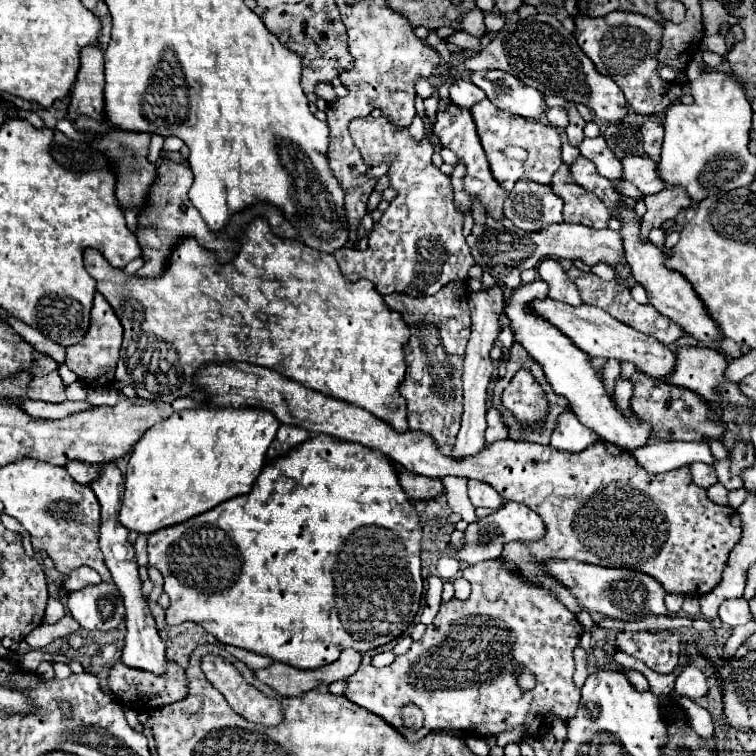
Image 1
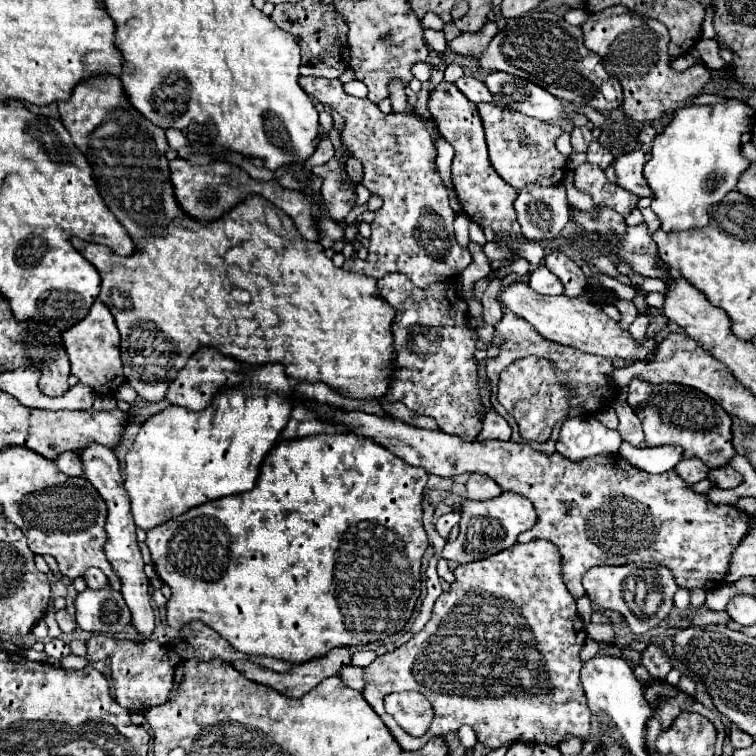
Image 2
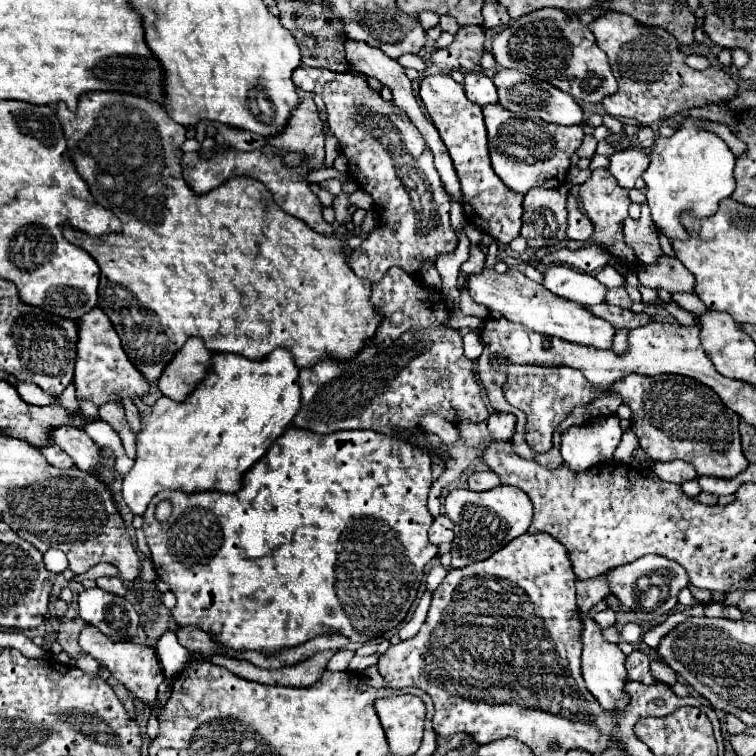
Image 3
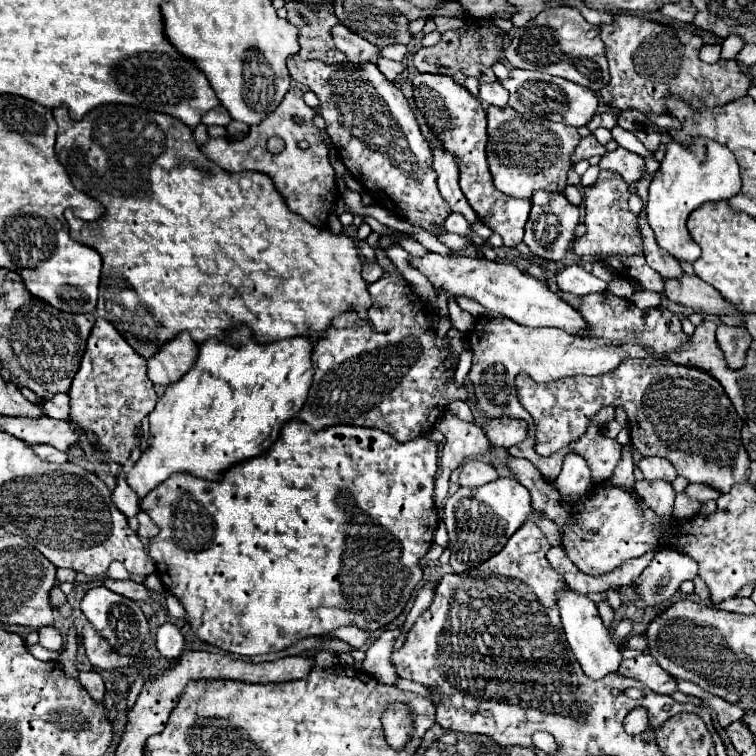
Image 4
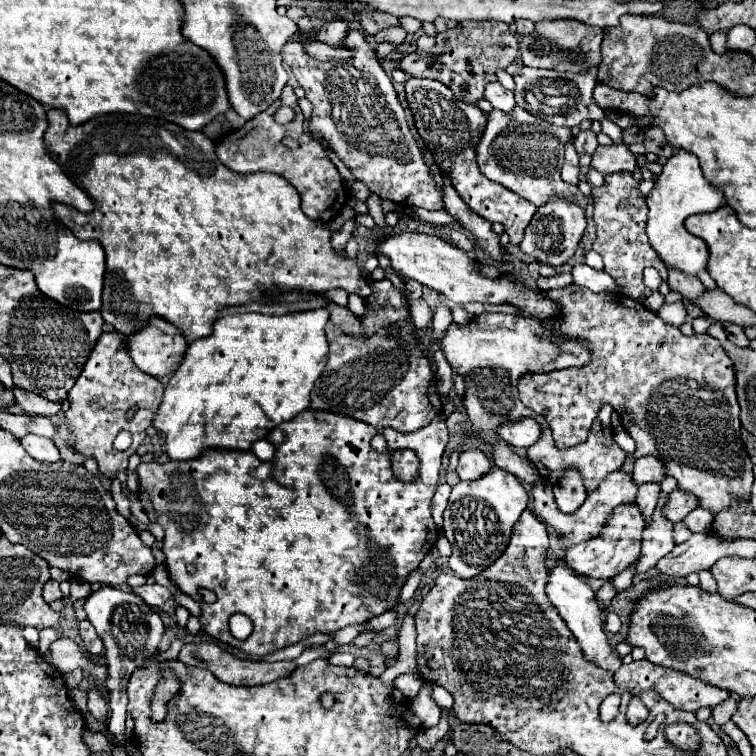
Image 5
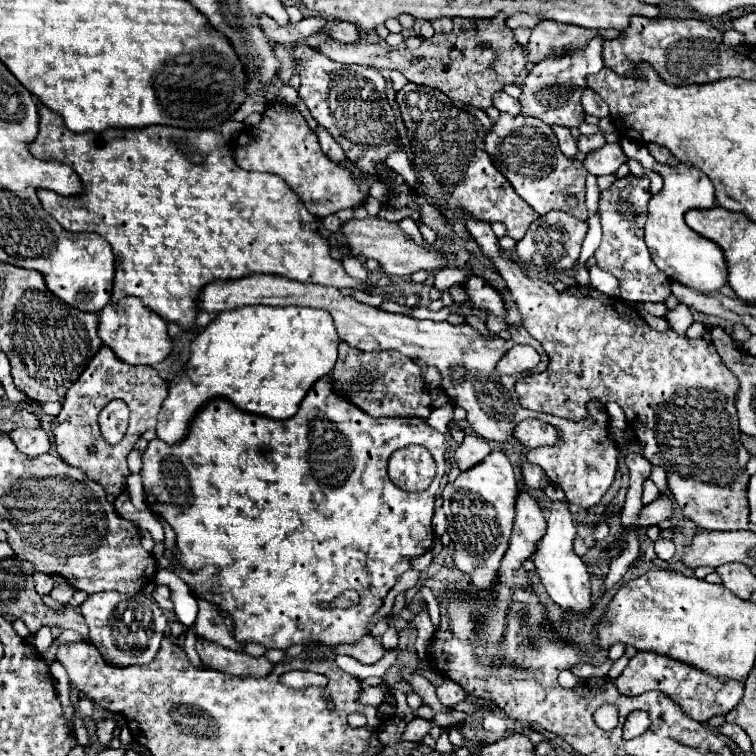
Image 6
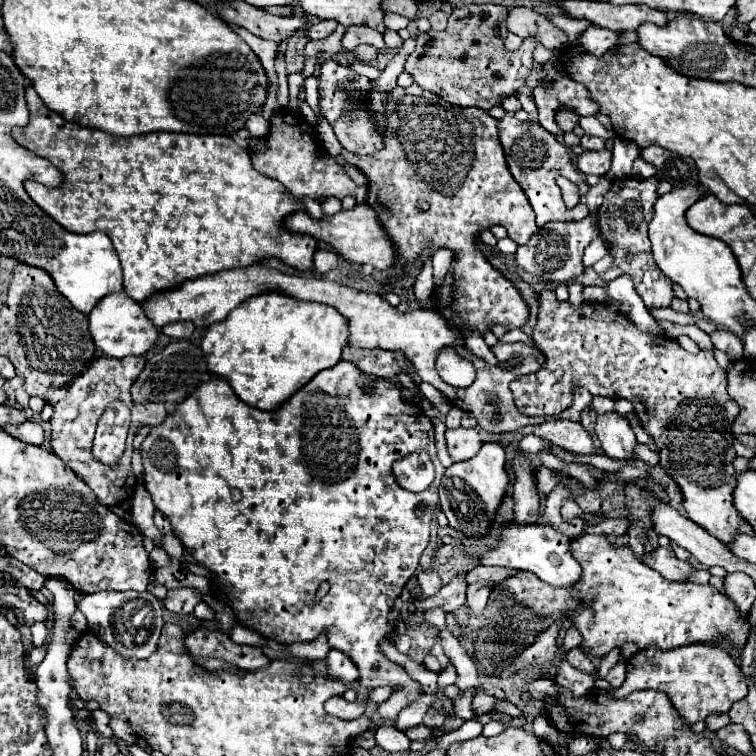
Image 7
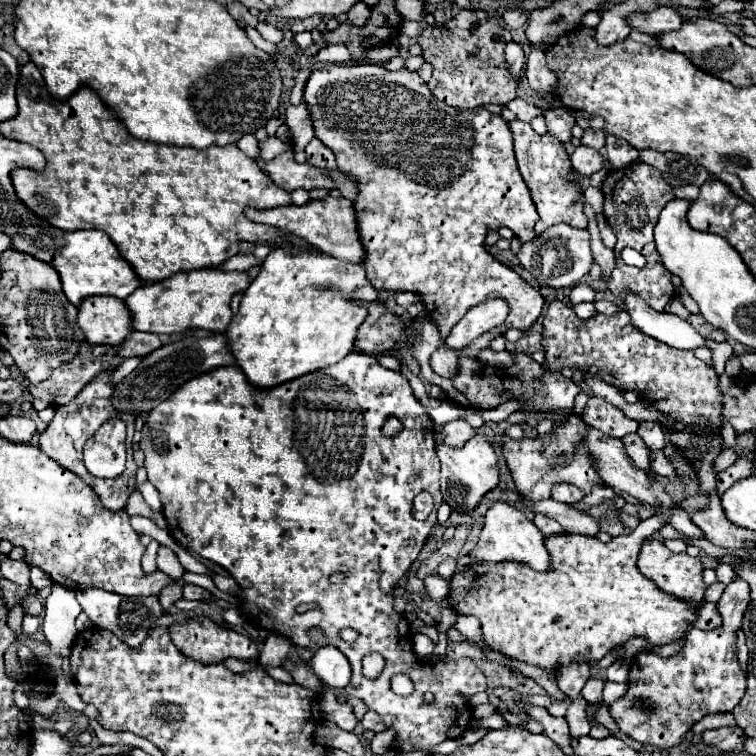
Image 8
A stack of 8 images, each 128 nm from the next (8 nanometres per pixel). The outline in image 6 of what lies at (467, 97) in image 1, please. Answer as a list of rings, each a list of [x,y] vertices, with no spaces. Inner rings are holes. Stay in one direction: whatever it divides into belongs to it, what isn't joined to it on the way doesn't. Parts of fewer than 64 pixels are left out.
[[[498,92],[494,94],[494,106],[500,110],[500,112],[508,112],[512,116],[518,116],[520,112],[520,102],[512,96],[508,96],[506,92]]]

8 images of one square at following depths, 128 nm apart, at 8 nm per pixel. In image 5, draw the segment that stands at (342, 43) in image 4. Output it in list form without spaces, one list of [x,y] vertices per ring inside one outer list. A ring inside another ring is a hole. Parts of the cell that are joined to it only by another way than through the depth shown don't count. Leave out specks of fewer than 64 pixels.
[[[330,20],[328,30],[316,30],[312,34],[312,40],[328,42],[332,46],[342,46],[342,38],[348,34],[348,26],[342,20]]]

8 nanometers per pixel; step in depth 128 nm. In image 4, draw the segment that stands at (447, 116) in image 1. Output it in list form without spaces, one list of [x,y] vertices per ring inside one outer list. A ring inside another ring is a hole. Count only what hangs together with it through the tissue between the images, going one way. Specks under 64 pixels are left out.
[[[416,74],[412,86],[418,110],[424,114],[428,126],[442,142],[444,150],[450,152],[458,162],[460,188],[468,204],[486,226],[490,226],[502,236],[504,246],[518,246],[524,236],[524,226],[528,222],[532,202],[510,198],[504,192],[498,192],[498,188],[494,188],[486,164],[486,110],[464,86],[456,84],[446,76]]]

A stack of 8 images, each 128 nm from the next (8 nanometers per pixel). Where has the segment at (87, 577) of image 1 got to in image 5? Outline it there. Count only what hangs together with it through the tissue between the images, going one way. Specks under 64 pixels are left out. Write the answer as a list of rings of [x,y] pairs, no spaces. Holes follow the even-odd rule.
[[[158,584],[138,586],[138,588],[134,588],[134,592],[136,592],[138,596],[142,596],[142,600],[146,600],[146,604],[150,604],[152,608],[160,608],[166,600],[172,598],[172,594],[168,592],[168,588],[158,586]]]

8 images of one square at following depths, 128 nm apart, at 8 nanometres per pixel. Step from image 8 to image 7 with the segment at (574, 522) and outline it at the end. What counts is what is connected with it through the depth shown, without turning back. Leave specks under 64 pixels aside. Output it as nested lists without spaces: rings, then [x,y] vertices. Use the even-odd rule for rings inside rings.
[[[604,518],[600,520],[598,524],[590,524],[586,532],[588,534],[624,534],[630,526],[630,520],[628,518]]]

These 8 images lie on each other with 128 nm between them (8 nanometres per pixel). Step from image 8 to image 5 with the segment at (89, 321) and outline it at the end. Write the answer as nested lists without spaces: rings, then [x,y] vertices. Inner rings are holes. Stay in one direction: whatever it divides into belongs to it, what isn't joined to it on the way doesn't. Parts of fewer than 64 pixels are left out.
[[[150,316],[150,320],[130,334],[124,334],[132,362],[150,376],[162,378],[176,370],[188,342],[170,322]]]

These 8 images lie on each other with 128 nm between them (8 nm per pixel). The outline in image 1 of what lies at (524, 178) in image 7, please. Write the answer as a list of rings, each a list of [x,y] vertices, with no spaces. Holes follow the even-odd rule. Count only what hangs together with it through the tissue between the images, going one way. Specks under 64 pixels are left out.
[[[482,100],[482,102],[474,104],[474,108],[470,112],[474,116],[474,122],[476,122],[478,136],[480,136],[480,142],[484,146],[484,152],[488,156],[492,176],[498,180],[498,184],[504,190],[512,190],[514,184],[520,178],[530,178],[530,180],[540,182],[540,184],[550,184],[554,172],[562,166],[562,160],[560,160],[560,134],[558,134],[558,130],[554,126],[542,124],[538,120],[526,120],[522,116],[502,112],[490,100]],[[508,146],[524,148],[528,152],[528,158],[522,160],[522,162],[508,158],[506,156]]]

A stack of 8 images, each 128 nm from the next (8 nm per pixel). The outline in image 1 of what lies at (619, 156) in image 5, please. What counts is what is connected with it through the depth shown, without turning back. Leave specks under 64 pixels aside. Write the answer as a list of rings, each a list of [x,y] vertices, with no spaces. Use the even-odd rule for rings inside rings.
[[[626,156],[620,162],[624,168],[622,178],[632,182],[644,196],[656,194],[658,190],[664,188],[662,180],[658,180],[656,174],[656,162],[650,160],[648,156]]]

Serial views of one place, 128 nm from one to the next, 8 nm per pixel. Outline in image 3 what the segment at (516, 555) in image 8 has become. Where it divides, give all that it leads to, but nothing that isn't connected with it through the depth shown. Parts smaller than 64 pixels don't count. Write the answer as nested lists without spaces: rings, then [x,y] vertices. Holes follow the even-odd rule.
[[[616,416],[598,418],[592,424],[570,428],[568,432],[564,432],[560,446],[564,464],[572,472],[582,474],[598,464],[598,456],[604,454],[612,458],[616,446],[620,444],[620,438],[622,428]],[[582,614],[582,628],[580,628],[580,642],[582,642],[582,676],[586,682],[586,688],[592,692],[592,696],[606,708],[624,708],[628,702],[628,696],[624,696],[622,688],[626,682],[626,668],[624,660],[626,656],[616,644],[610,644],[602,636],[602,628],[598,628],[596,620],[590,614]]]

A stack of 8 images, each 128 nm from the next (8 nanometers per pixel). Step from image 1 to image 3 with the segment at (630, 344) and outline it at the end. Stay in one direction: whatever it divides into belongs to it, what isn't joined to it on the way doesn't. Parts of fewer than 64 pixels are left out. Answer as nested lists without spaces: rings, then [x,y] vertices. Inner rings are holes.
[[[484,268],[482,272],[468,276],[466,290],[474,298],[474,302],[484,304],[488,310],[498,312],[506,320],[522,324],[534,332],[540,332],[546,336],[558,336],[558,338],[584,344],[584,346],[594,346],[594,348],[612,346],[614,328],[606,320],[594,318],[594,314],[590,314],[584,306],[552,294],[548,288],[542,288],[542,284],[532,282],[518,268],[508,268],[506,274],[498,274],[496,270]]]

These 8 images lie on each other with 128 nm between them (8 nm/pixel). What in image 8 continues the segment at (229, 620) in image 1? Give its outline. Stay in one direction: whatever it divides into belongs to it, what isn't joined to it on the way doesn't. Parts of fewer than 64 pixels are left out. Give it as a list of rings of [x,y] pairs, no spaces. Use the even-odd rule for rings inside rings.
[[[350,352],[344,360],[340,360],[338,364],[334,366],[328,366],[328,368],[322,368],[322,370],[314,370],[314,372],[308,372],[300,378],[294,378],[286,384],[278,384],[278,388],[258,388],[258,386],[252,386],[244,372],[236,366],[226,366],[226,368],[214,368],[206,374],[200,374],[192,380],[188,380],[186,384],[182,384],[176,392],[170,394],[168,400],[164,400],[162,404],[158,404],[146,418],[146,424],[142,428],[142,440],[140,440],[140,450],[144,452],[146,460],[144,460],[144,466],[146,466],[146,472],[148,472],[148,482],[152,482],[156,486],[156,490],[160,492],[160,498],[162,498],[162,506],[164,506],[164,516],[168,520],[168,530],[170,534],[190,552],[196,552],[200,554],[202,558],[208,558],[212,560],[214,564],[220,564],[224,566],[232,576],[234,580],[240,584],[242,588],[242,594],[238,596],[240,600],[240,606],[242,610],[246,612],[244,618],[252,624],[252,626],[258,626],[258,628],[264,628],[264,630],[270,630],[274,634],[280,634],[280,636],[286,636],[288,640],[292,640],[294,644],[298,644],[300,648],[306,648],[310,652],[318,652],[322,646],[326,644],[334,644],[348,660],[350,660],[350,666],[352,666],[352,680],[350,680],[350,686],[346,686],[346,694],[348,696],[356,696],[360,698],[368,710],[374,710],[380,720],[386,724],[386,728],[392,728],[396,732],[394,740],[392,740],[392,750],[396,752],[412,752],[412,750],[420,750],[420,752],[426,752],[426,754],[432,754],[432,750],[444,742],[444,740],[452,740],[452,738],[460,738],[468,728],[470,728],[470,722],[472,722],[472,710],[470,710],[470,704],[468,704],[468,696],[476,694],[476,692],[486,692],[486,676],[484,672],[470,660],[470,658],[462,658],[462,660],[456,660],[456,662],[450,662],[450,660],[440,660],[438,664],[430,660],[420,660],[414,652],[414,646],[412,646],[412,640],[404,640],[402,638],[402,630],[400,630],[400,622],[402,622],[402,614],[398,614],[392,606],[392,588],[396,586],[396,582],[408,572],[408,568],[412,566],[412,562],[418,558],[422,546],[426,544],[426,538],[430,536],[430,530],[436,522],[436,510],[440,508],[440,500],[442,500],[442,492],[440,492],[440,462],[438,462],[438,456],[434,452],[434,424],[430,420],[430,416],[426,414],[424,406],[416,400],[414,396],[414,390],[410,388],[410,382],[408,378],[400,372],[400,370],[390,370],[390,368],[384,368],[378,364],[378,360],[372,356],[372,354],[362,354],[362,352]],[[388,414],[394,414],[400,418],[400,422],[404,424],[404,430],[394,436],[394,438],[386,438],[380,434],[380,426],[384,422],[384,418]],[[422,490],[428,490],[432,496],[434,496],[434,510],[430,512],[430,516],[420,522],[412,516],[412,500],[416,494],[420,494]],[[334,572],[344,572],[346,574],[346,580],[340,582],[340,584],[332,584],[328,578],[330,574]],[[312,626],[318,626],[326,632],[326,638],[322,642],[312,642],[308,636],[306,636],[306,630],[312,628]],[[342,628],[354,628],[360,632],[360,638],[356,642],[344,642],[340,638],[340,630]],[[370,652],[378,652],[384,656],[386,660],[386,668],[384,672],[370,680],[362,674],[362,658]],[[392,674],[408,674],[414,682],[414,694],[410,694],[408,698],[402,698],[398,694],[394,694],[390,690],[390,678]],[[424,692],[432,692],[434,698],[436,698],[436,704],[428,706],[424,704],[422,700],[422,694]]]

